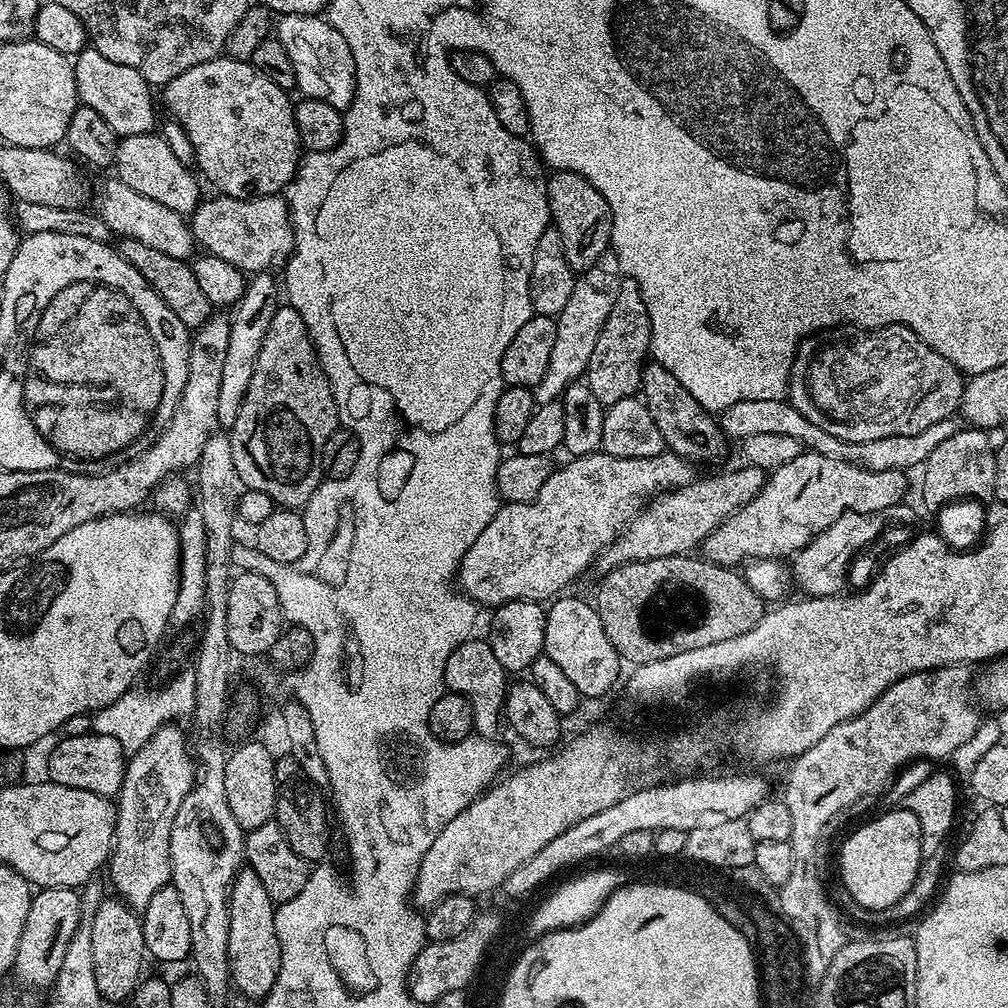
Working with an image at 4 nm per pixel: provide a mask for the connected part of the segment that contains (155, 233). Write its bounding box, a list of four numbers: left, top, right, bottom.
[98,178,194,260]

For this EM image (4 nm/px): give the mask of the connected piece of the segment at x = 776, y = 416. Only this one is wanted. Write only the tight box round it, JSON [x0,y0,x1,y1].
[718,398,890,471]

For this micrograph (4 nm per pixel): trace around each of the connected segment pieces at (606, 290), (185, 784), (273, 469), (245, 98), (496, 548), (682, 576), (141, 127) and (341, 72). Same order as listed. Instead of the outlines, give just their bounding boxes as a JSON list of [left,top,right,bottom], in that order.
[[534,250,621,404],[106,722,198,910],[230,306,338,510],[162,54,302,200],[458,450,694,606],[594,555,766,666],[75,46,156,137],[274,15,356,110]]

